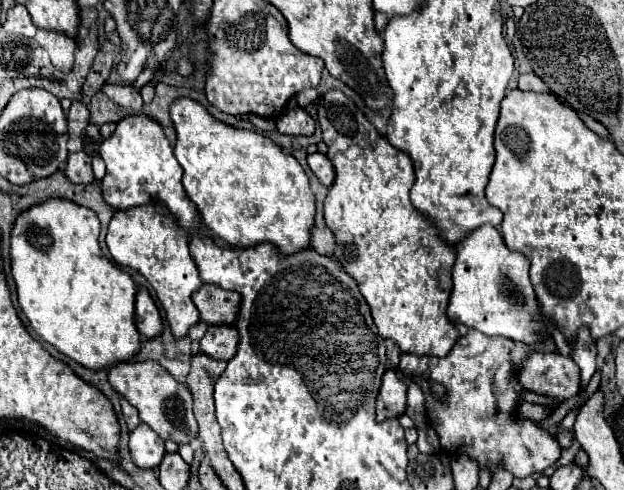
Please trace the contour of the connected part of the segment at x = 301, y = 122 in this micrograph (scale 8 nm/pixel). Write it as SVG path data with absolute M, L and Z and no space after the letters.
M296 107L280 115L276 119L276 127L278 127L278 133L284 133L284 135L312 135L316 129L316 121L306 109Z

